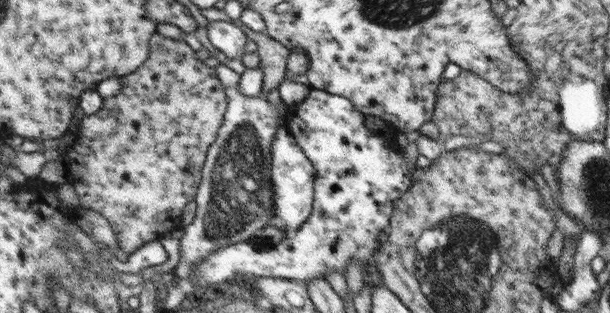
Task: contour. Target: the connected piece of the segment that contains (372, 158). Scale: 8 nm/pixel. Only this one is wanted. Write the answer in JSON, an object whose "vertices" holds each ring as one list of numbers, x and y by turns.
{"vertices":[[311,89,302,102,290,108,285,127,315,168,315,195,309,218,297,232,276,241,269,250,257,250,248,241,218,249,204,262,197,264,199,273,194,282,181,279,186,290,199,293,199,289,202,292,204,289,204,292,208,292,220,282,234,281,240,276,285,278,302,280,305,283,315,278,326,280,327,270,335,270,344,275,352,257,362,261,362,274,370,276,371,283,375,283,377,279,381,281,374,269,375,254,380,248,377,238,382,231,388,230,396,201,404,193,410,192,411,176,417,166,408,162,405,152,394,152,390,148,390,142,386,142,378,133,372,134,370,129,364,126,362,111,356,108,351,99,344,98,344,95]]}

